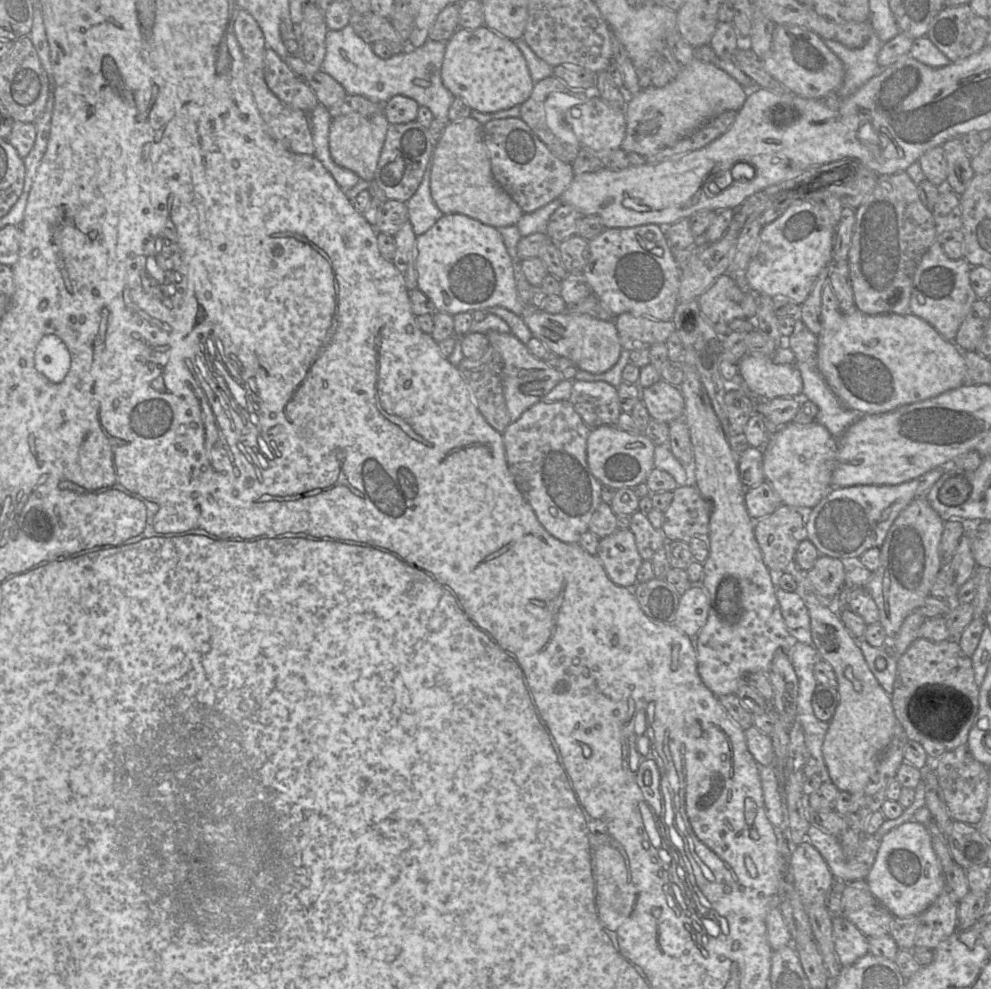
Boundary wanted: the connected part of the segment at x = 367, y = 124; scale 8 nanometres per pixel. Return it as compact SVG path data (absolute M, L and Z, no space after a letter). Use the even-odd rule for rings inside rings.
M352 112L332 119L329 131L329 151L333 161L351 170L362 180L372 181L390 123L385 114L361 115Z

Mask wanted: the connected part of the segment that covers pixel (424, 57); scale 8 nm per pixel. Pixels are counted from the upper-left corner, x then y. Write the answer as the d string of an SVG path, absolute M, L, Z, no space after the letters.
M348 24L340 30L328 29L325 45L326 53L321 70L340 83L347 94L361 95L381 104L395 95L403 95L414 99L420 106L427 107L443 125L450 122L448 111L454 96L441 79L446 42L428 39L420 47L410 47L402 53L393 54L389 59L382 59L374 53L372 45L358 36Z

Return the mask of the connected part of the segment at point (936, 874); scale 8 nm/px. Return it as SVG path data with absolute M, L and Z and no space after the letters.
M911 820L885 834L866 881L871 893L894 917L919 916L926 910L945 888L928 827Z

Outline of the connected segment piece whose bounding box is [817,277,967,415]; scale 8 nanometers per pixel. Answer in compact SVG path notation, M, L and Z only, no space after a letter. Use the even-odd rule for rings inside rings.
M829 277L822 290L821 330L817 341L818 369L826 383L846 408L865 415L890 412L900 406L938 396L966 383L965 358L954 341L943 338L933 326L911 312L868 315L856 309L851 314L844 314Z

